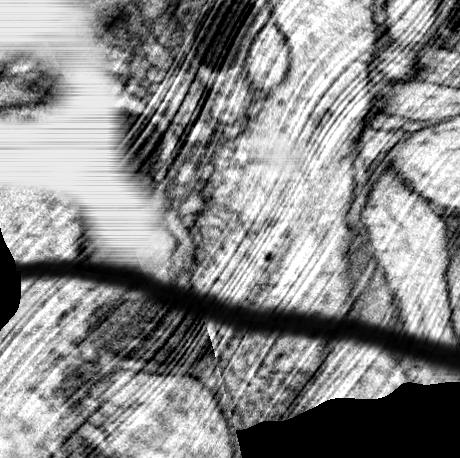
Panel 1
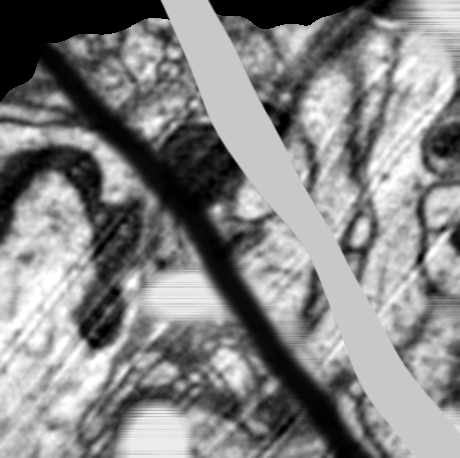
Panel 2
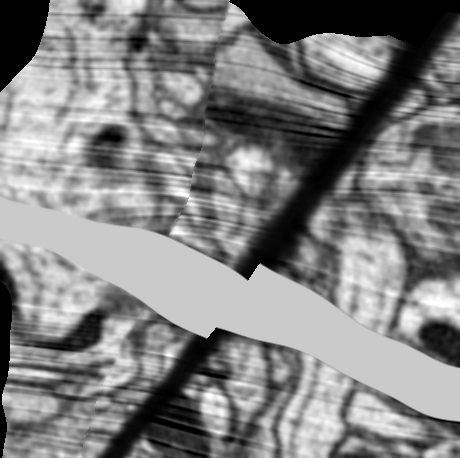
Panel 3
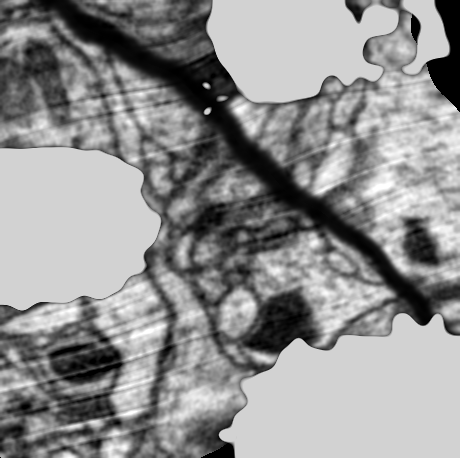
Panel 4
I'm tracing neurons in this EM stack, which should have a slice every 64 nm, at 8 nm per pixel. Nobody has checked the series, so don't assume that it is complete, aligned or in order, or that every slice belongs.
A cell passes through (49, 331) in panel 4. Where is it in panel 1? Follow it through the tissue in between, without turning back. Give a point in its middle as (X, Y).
(415, 100)

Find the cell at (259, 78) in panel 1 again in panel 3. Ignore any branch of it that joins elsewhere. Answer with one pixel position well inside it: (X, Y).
(217, 416)

